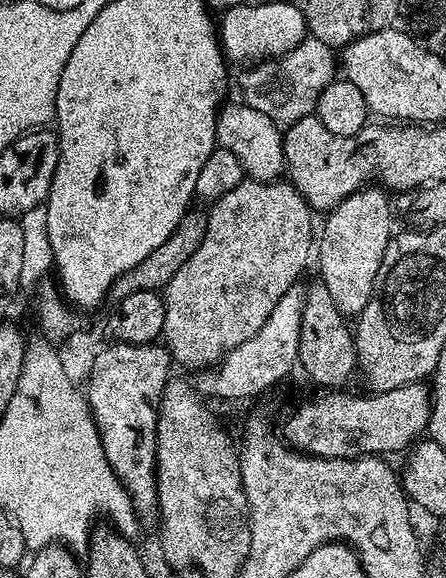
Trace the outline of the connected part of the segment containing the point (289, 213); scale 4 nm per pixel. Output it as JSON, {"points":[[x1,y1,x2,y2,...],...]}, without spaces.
{"points":[[246,177,243,178,240,185,236,185,236,189,228,189,228,193,224,193,224,197,209,204,206,216,208,229,204,241,200,241,200,249,196,249,196,253,192,253,192,257,188,257,188,261,184,261,184,265,164,288,166,304,164,305,164,329,161,338,177,362,179,359,184,366,194,367,193,369,213,367,232,349,236,349,236,345,244,345,244,341,248,341,248,337,256,337,256,333,260,333,260,325,264,325,264,321,268,321,268,317,272,317,272,309,276,309,276,301,280,301,280,297,284,297,284,293,288,293,288,289,293,283,299,282,303,278,302,270,305,269,309,259,311,262,312,244,316,239,316,223,314,227,313,217,315,218,312,208,306,204,304,197,300,197,300,193,288,181,261,183]]}

